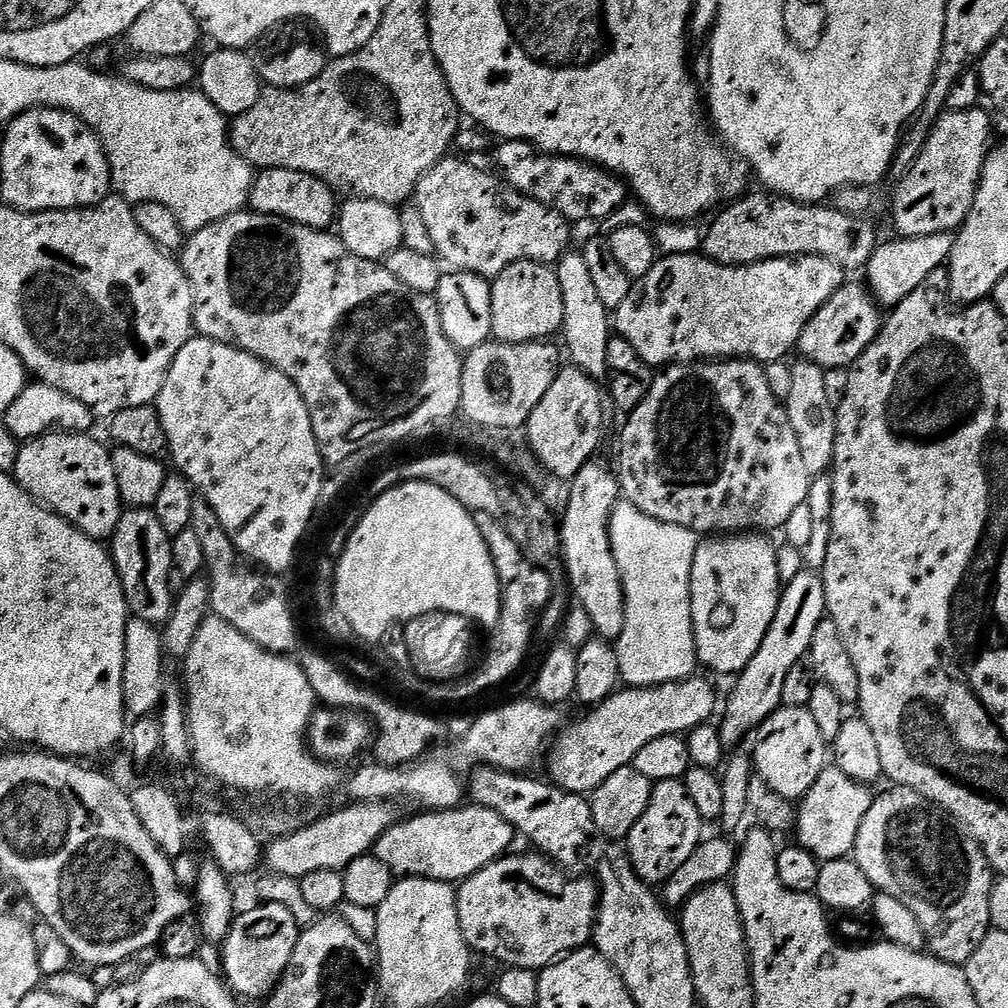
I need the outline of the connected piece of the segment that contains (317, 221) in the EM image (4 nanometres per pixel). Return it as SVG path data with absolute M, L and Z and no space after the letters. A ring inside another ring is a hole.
M285 168L263 169L253 179L252 192L248 195L251 211L263 216L277 216L279 220L289 220L298 226L306 226L317 230L328 230L338 220L338 196L330 185L314 178L310 174L302 174L298 170Z

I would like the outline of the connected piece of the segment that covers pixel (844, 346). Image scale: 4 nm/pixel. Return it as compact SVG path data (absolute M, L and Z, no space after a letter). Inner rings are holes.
M845 282L830 300L827 300L810 318L806 330L802 330L798 352L803 359L814 362L825 370L848 368L876 340L882 327L882 308L863 283Z

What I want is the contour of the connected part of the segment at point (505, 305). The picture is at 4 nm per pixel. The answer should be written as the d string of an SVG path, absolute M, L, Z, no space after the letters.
M533 260L514 262L491 281L492 286L492 335L502 344L535 344L547 341L564 326L562 318L562 286L558 286L555 267Z

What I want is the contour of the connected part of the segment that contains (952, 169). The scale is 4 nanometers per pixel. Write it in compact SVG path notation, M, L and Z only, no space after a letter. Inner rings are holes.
M977 106L968 111L945 111L936 120L922 154L904 179L895 185L892 220L901 237L922 238L943 232L955 233L970 214L993 143L992 120L982 109Z

